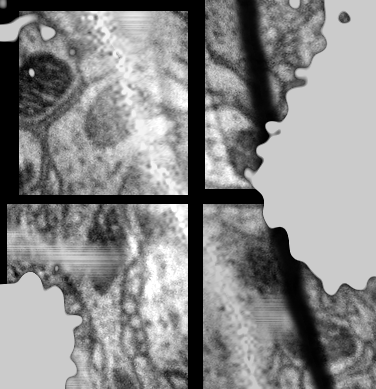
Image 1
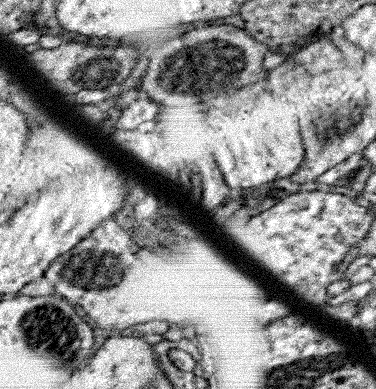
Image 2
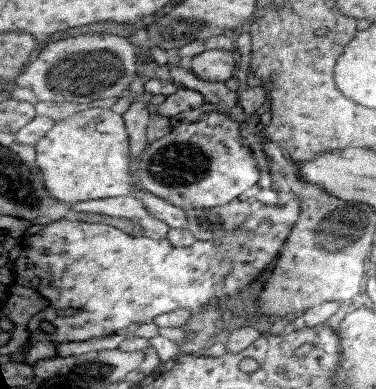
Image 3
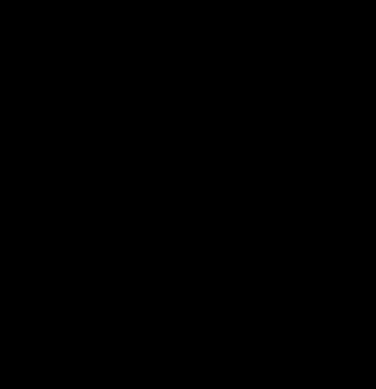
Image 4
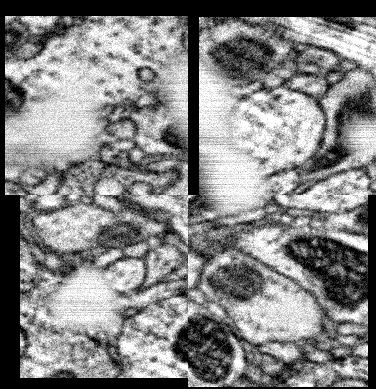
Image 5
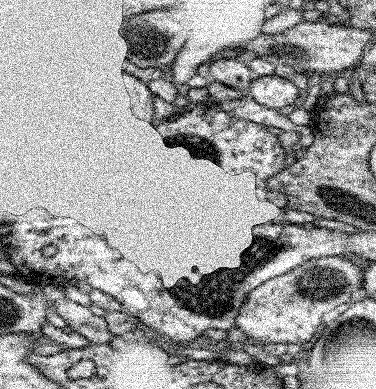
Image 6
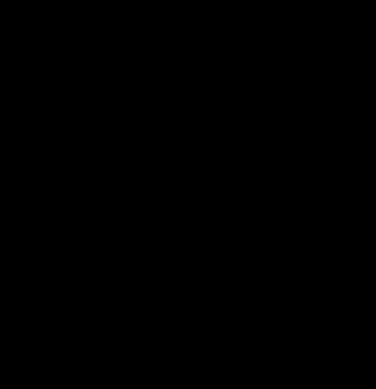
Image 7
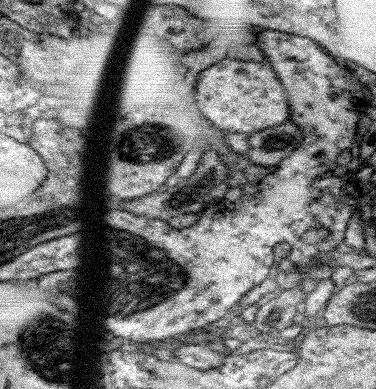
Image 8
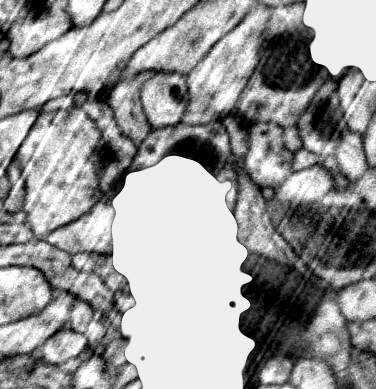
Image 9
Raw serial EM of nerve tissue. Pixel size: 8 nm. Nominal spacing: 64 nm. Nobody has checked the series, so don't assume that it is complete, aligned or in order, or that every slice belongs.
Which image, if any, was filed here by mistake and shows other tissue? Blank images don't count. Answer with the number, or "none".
9

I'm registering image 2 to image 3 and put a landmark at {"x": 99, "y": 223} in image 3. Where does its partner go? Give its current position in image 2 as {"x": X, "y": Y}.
{"x": 265, "y": 208}

